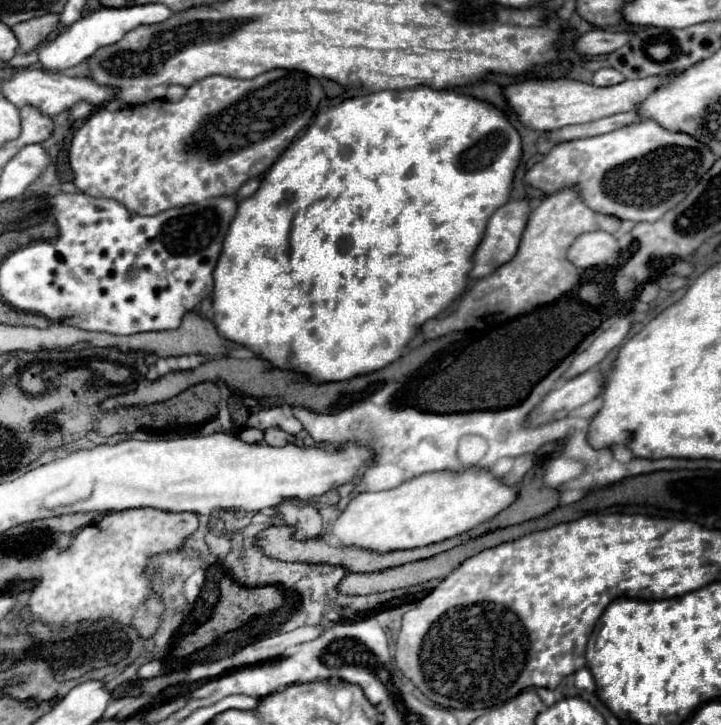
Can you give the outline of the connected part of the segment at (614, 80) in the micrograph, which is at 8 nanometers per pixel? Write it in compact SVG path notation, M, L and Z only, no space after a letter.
M611 67L599 69L593 77L593 85L597 85L597 87L611 87L621 81L625 81L625 77L621 73L617 73L617 69L611 69Z

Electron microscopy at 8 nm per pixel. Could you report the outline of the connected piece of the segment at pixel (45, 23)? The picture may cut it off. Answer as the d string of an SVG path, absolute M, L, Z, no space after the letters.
M51 13L45 17L17 23L13 27L13 33L19 39L19 53L31 53L37 45L41 45L49 37L51 31L55 31L57 23L59 23L59 17Z

